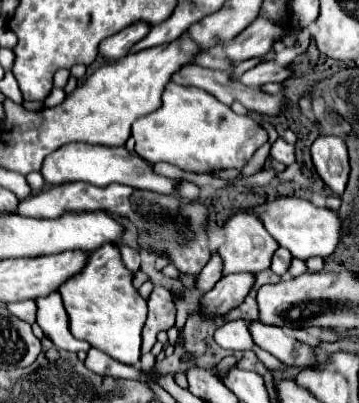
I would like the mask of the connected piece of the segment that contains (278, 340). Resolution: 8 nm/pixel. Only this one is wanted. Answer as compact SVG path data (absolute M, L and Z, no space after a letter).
M251 321L249 323L249 331L253 341L269 351L271 355L275 355L279 361L291 365L291 367L299 367L299 369L307 369L309 365L319 365L313 347L297 341L295 337L285 335L285 331L281 327L269 327L261 321Z

